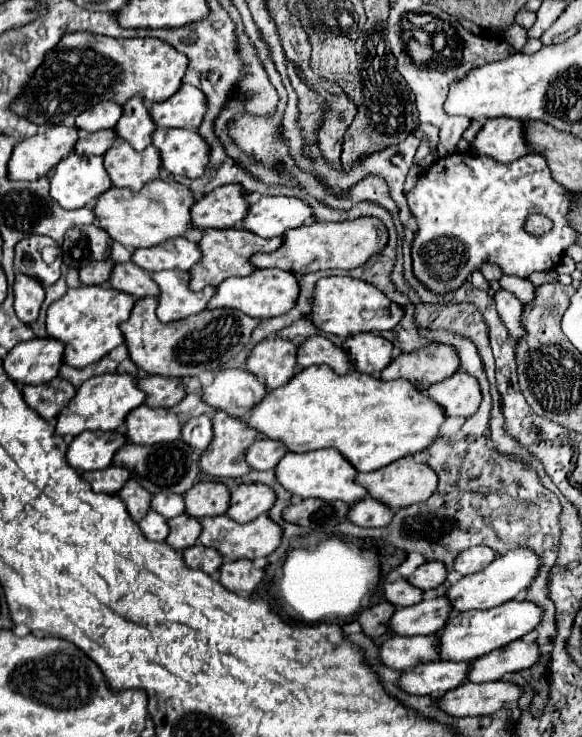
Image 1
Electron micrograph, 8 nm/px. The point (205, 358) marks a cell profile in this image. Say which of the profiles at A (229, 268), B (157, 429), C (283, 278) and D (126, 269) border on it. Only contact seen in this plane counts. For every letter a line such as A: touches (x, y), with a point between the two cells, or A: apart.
A: apart
B: apart
C: touches (235, 310)
D: touches (146, 296)

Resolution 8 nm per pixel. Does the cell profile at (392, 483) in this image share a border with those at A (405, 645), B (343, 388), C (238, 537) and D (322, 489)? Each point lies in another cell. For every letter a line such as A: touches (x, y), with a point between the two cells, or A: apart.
A: apart
B: touches (385, 466)
C: apart
D: touches (360, 484)

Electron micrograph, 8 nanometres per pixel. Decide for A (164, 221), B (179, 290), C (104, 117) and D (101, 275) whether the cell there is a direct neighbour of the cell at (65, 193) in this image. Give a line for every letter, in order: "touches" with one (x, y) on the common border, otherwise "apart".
A: touches (101, 195)
B: apart
C: apart
D: apart

